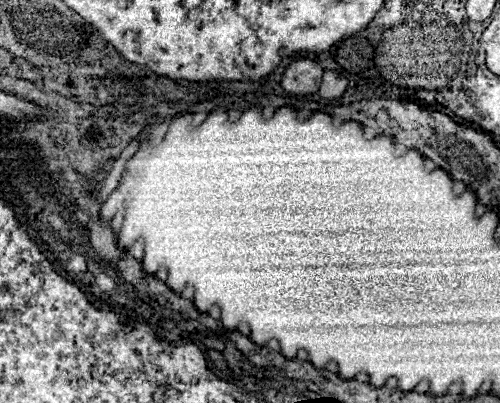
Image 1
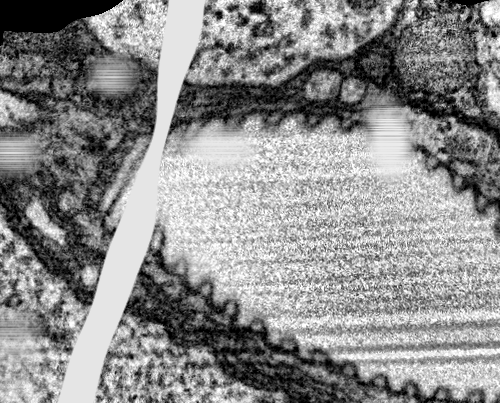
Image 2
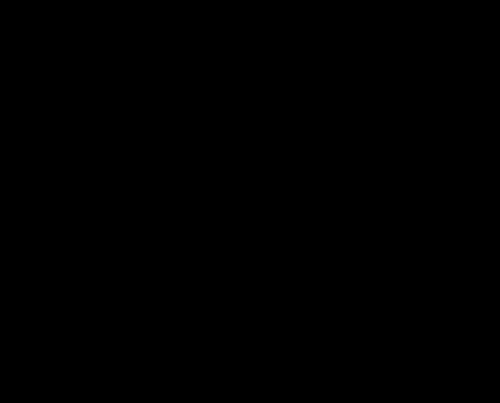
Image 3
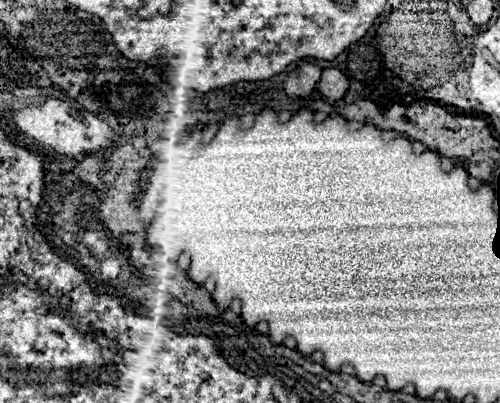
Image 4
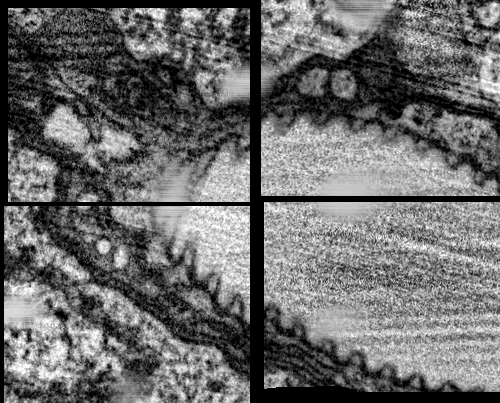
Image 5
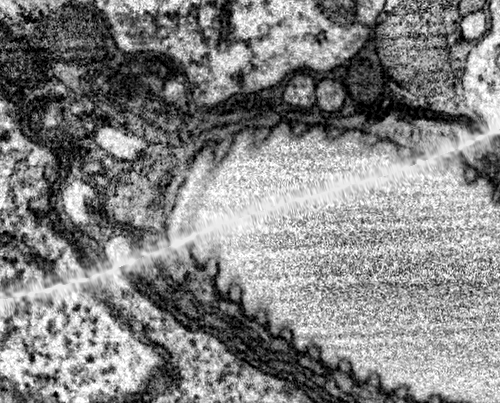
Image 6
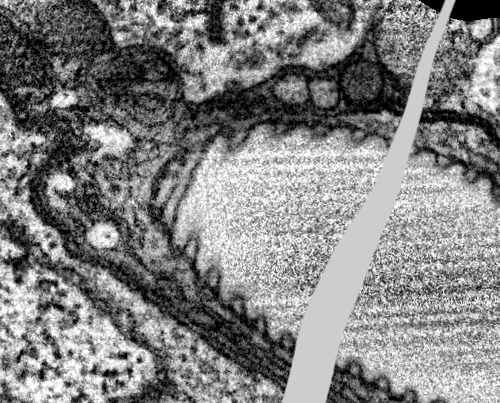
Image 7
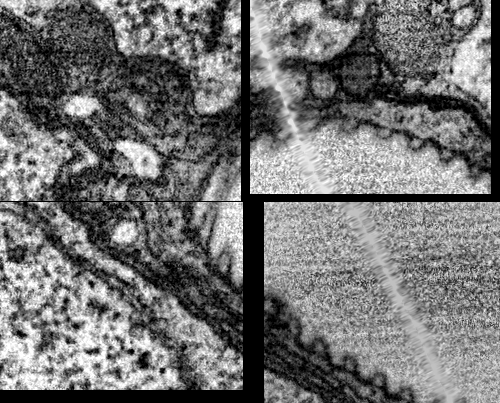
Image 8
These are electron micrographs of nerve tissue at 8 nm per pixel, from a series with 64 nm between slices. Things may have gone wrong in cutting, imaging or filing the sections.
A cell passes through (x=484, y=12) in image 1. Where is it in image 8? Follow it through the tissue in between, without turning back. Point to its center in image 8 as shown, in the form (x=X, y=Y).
(x=462, y=19)

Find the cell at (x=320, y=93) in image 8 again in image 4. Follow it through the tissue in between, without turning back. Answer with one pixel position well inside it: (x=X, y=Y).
(x=335, y=83)

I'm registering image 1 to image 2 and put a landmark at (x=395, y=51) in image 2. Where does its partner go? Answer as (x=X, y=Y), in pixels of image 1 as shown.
(x=378, y=47)

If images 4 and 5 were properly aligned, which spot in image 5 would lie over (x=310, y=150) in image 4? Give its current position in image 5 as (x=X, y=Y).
(x=319, y=149)

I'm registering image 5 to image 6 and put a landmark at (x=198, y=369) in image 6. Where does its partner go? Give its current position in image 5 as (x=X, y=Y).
(x=197, y=374)

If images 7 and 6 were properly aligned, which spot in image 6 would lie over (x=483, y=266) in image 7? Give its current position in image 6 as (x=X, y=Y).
(x=478, y=262)

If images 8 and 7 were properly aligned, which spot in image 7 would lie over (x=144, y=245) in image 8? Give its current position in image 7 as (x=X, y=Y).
(x=129, y=247)

